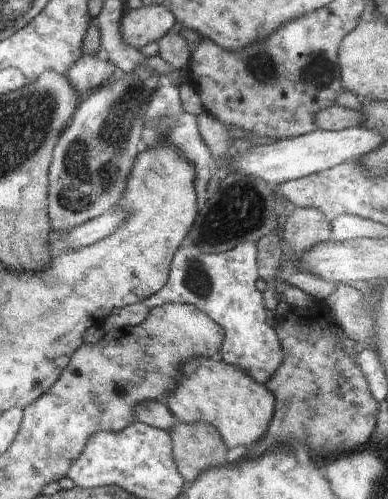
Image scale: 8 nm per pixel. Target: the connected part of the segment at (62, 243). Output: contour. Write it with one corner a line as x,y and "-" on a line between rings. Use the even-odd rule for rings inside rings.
111,210
102,216
87,220
75,228
71,228
67,234
61,234
57,230
49,232
49,252
66,252
78,250
83,246
91,246
107,236
111,236
121,224
123,224
123,210

